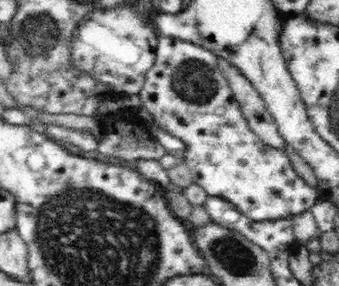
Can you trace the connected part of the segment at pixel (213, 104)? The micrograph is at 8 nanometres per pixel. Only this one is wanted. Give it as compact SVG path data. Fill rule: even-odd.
M161 34L156 37L155 64L145 75L139 92L141 107L187 144L187 156L183 161L190 168L193 183L202 186L208 195L219 195L233 203L252 222L275 221L314 210L317 203L315 188L297 175L285 154L265 145L251 130L235 93L222 75L215 54L194 42Z

